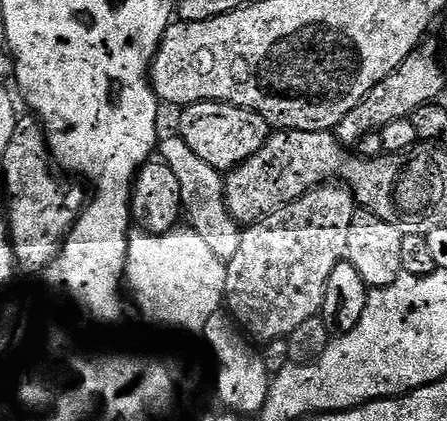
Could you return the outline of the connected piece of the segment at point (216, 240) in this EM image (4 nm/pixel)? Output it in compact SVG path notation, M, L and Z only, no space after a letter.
M172 134L171 137L164 137L160 141L160 159L173 170L177 177L177 182L181 185L181 196L184 213L190 218L190 227L200 234L208 245L209 250L215 254L219 260L224 262L231 260L243 237L242 225L232 218L227 206L226 179L220 169L209 166L207 162L198 158L193 150L189 149L188 143L182 136Z

